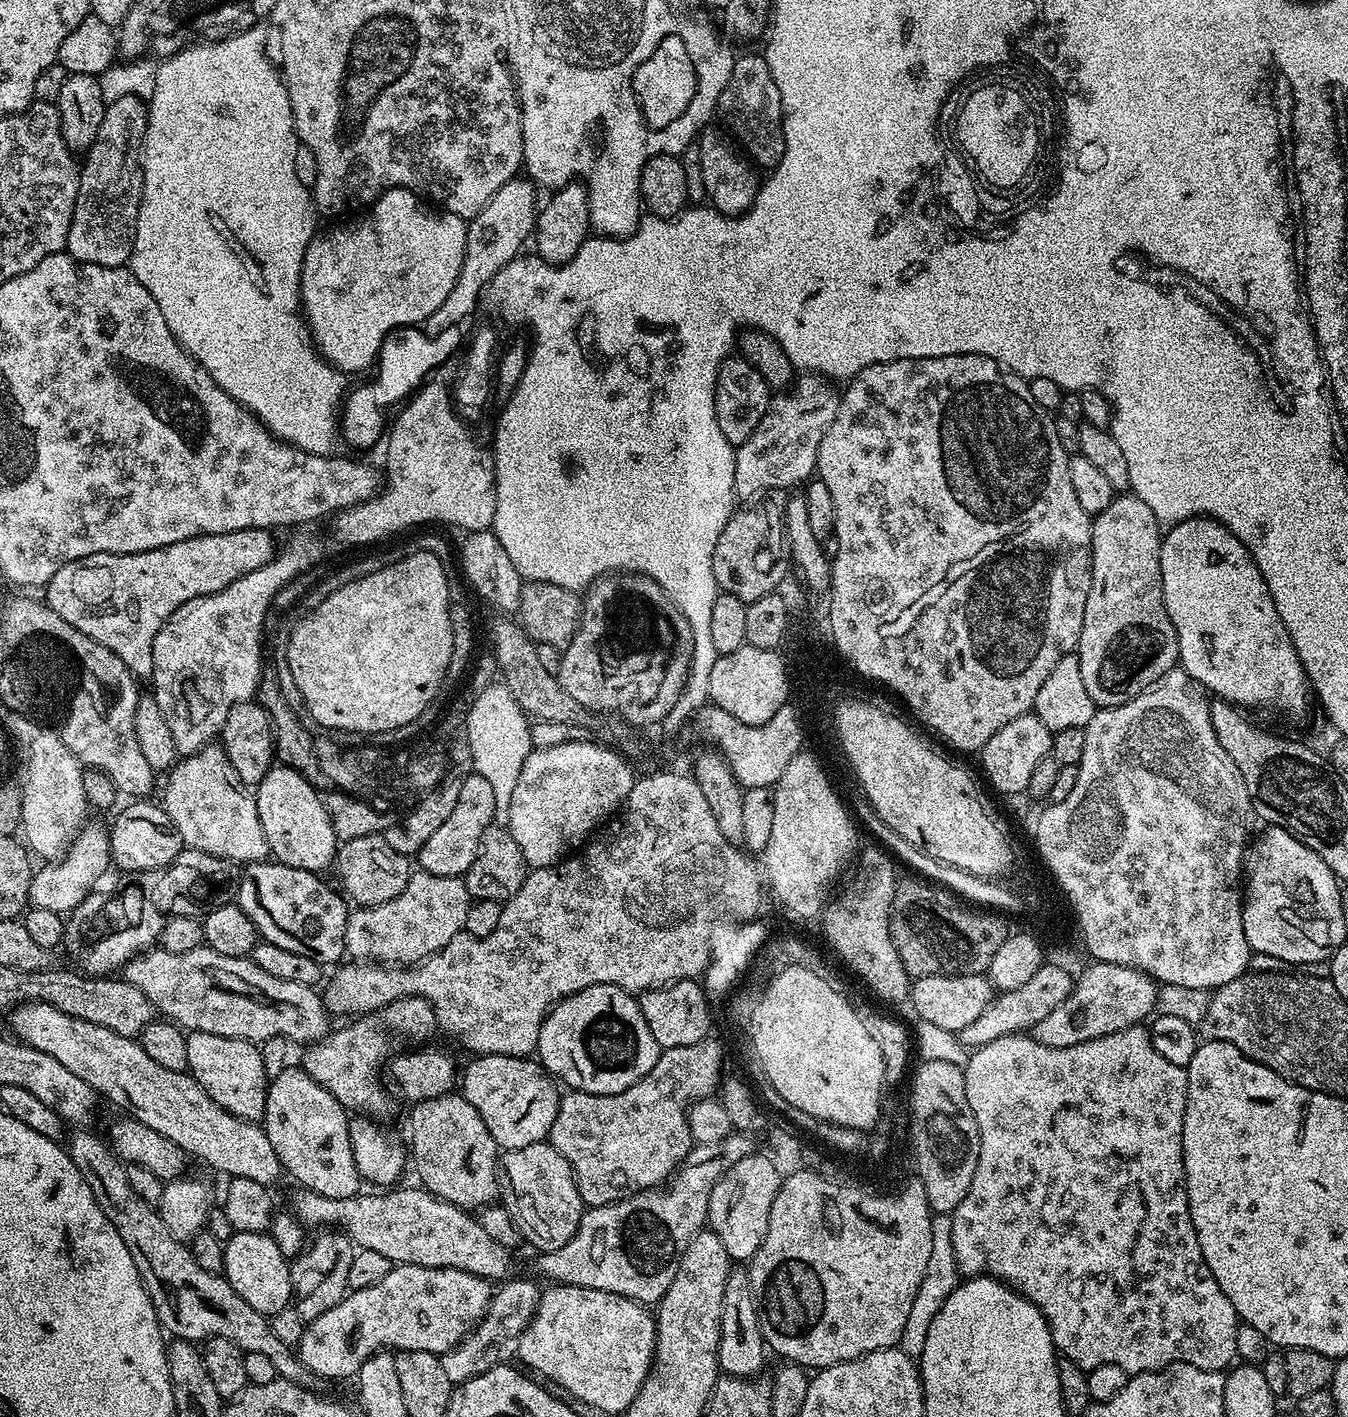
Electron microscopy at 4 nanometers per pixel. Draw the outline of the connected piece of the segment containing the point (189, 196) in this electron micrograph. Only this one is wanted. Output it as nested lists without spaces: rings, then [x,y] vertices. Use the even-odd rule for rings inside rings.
[[[263,23],[253,24],[251,28],[245,28],[243,32],[229,34],[223,40],[212,40],[208,44],[193,43],[191,48],[185,47],[182,51],[174,53],[170,58],[165,59],[163,64],[156,69],[156,94],[154,99],[147,105],[148,110],[148,134],[146,137],[146,194],[140,199],[140,222],[136,230],[136,237],[132,239],[132,258],[130,261],[130,271],[140,278],[142,286],[146,286],[146,290],[150,290],[150,294],[158,302],[158,310],[162,310],[162,318],[166,318],[166,326],[170,326],[170,330],[176,336],[176,341],[193,356],[200,365],[206,369],[214,378],[214,382],[222,390],[226,390],[226,394],[234,397],[243,408],[247,408],[277,440],[294,448],[301,448],[304,452],[309,452],[315,456],[327,456],[333,451],[332,448],[336,442],[338,444],[338,421],[341,419],[342,405],[345,402],[346,393],[349,391],[349,377],[340,369],[336,368],[327,360],[323,359],[312,342],[312,334],[308,330],[308,325],[304,319],[302,305],[300,303],[300,271],[302,270],[301,259],[306,257],[306,246],[317,235],[316,216],[318,217],[318,209],[315,203],[312,203],[312,193],[309,185],[300,185],[300,176],[296,172],[292,172],[292,140],[294,144],[294,125],[292,123],[292,107],[290,106],[290,98],[284,86],[283,75],[278,74],[275,67],[268,68],[268,52],[264,47],[268,44],[268,32],[264,29]]]

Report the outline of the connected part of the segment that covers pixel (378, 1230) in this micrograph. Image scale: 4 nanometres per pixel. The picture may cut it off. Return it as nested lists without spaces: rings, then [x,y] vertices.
[[[423,1186],[404,1187],[381,1191],[381,1196],[357,1194],[350,1198],[326,1198],[308,1188],[300,1188],[293,1194],[290,1208],[302,1225],[321,1224],[321,1229],[339,1230],[357,1249],[378,1250],[378,1254],[386,1254],[393,1265],[457,1268],[492,1282],[504,1282],[513,1275],[513,1249],[494,1242],[494,1238],[482,1230],[475,1215],[440,1200]]]

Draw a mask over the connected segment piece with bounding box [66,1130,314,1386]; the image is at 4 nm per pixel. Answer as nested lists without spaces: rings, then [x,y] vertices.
[[[84,1130],[73,1131],[76,1133],[67,1137],[68,1156],[74,1166],[78,1166],[82,1178],[86,1178],[98,1206],[106,1218],[110,1218],[114,1230],[118,1230],[118,1238],[126,1242],[126,1250],[130,1250],[130,1258],[134,1258],[134,1266],[138,1266],[138,1274],[152,1300],[156,1317],[160,1319],[161,1329],[168,1334],[173,1332],[171,1335],[177,1340],[203,1342],[210,1338],[227,1338],[244,1353],[266,1354],[266,1358],[274,1362],[279,1379],[311,1385],[312,1371],[274,1334],[269,1317],[243,1300],[223,1275],[215,1276],[202,1270],[202,1266],[194,1262],[191,1247],[183,1240],[175,1240],[170,1230],[166,1230],[166,1222],[162,1222],[159,1211],[147,1204],[138,1189],[130,1184],[125,1161],[112,1151],[107,1139],[103,1135],[80,1131]]]

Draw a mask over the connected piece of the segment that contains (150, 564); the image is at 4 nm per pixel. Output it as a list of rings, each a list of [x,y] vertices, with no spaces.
[[[247,528],[226,534],[213,536],[195,536],[182,542],[174,542],[170,546],[162,546],[145,552],[134,554],[94,554],[69,564],[63,564],[46,586],[46,603],[59,617],[70,622],[75,629],[101,643],[109,650],[114,650],[126,666],[137,678],[148,678],[152,675],[152,643],[162,630],[162,626],[190,598],[209,596],[250,574],[250,570],[258,570],[263,564],[272,561],[278,551],[278,544],[272,541],[273,533],[266,528]]]

